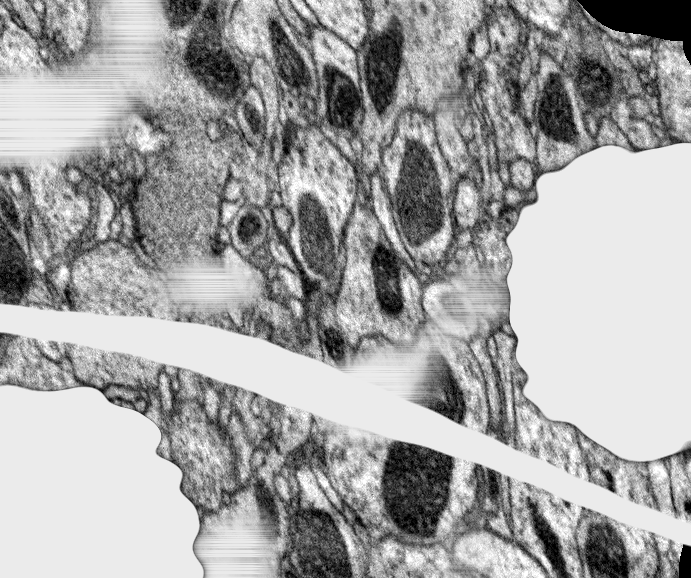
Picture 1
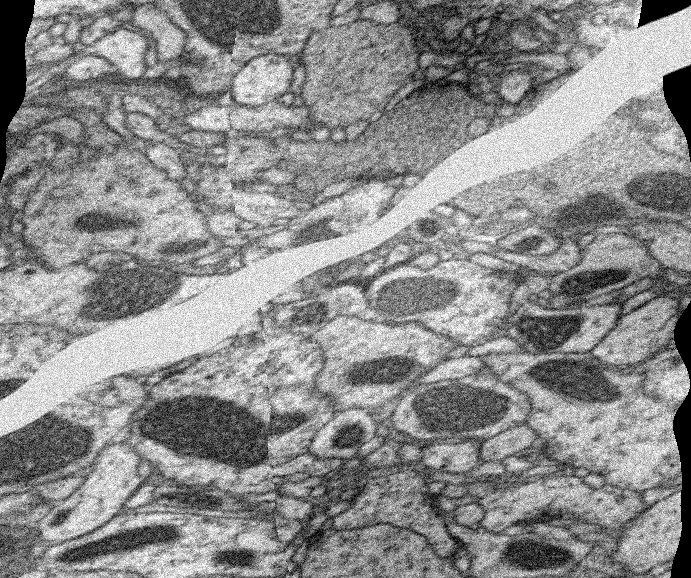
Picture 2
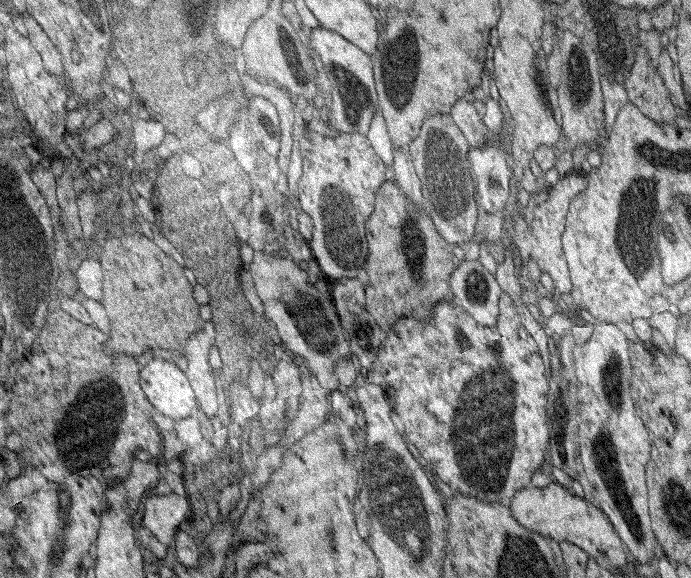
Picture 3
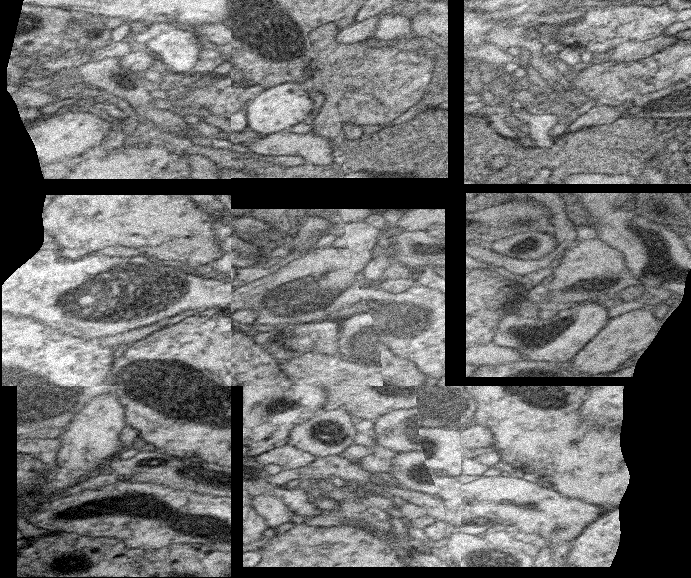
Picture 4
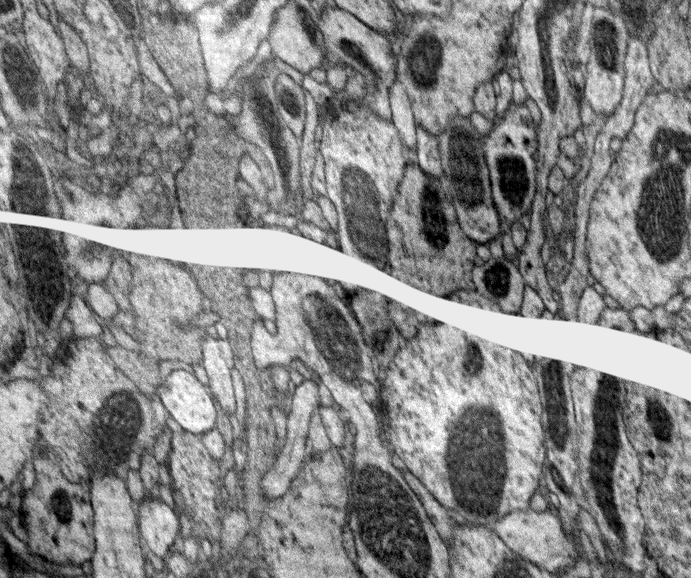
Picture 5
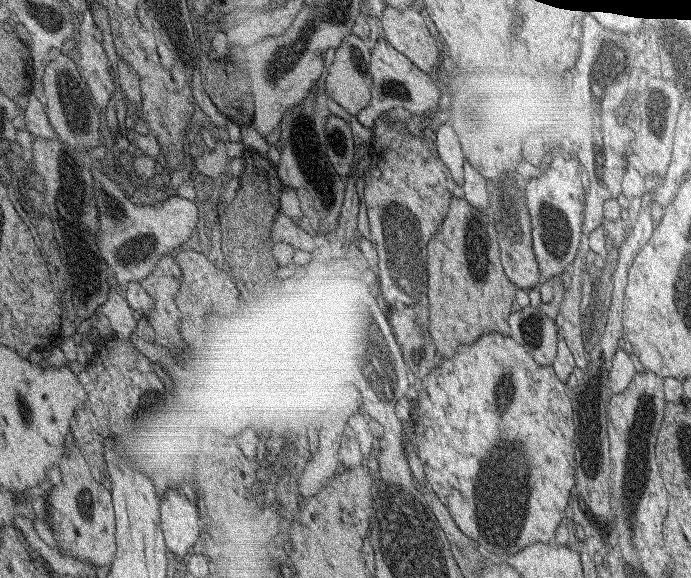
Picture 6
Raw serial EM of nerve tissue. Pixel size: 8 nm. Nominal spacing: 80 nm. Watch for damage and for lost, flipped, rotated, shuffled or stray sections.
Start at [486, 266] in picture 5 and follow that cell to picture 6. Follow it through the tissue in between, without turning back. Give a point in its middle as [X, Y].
[536, 333]

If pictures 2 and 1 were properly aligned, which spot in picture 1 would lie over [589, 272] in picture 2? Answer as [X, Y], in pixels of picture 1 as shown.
[277, 56]

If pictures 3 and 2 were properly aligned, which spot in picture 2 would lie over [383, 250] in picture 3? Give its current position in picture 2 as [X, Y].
[389, 342]

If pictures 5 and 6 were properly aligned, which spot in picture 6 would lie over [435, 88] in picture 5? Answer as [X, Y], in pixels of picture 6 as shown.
[482, 131]

